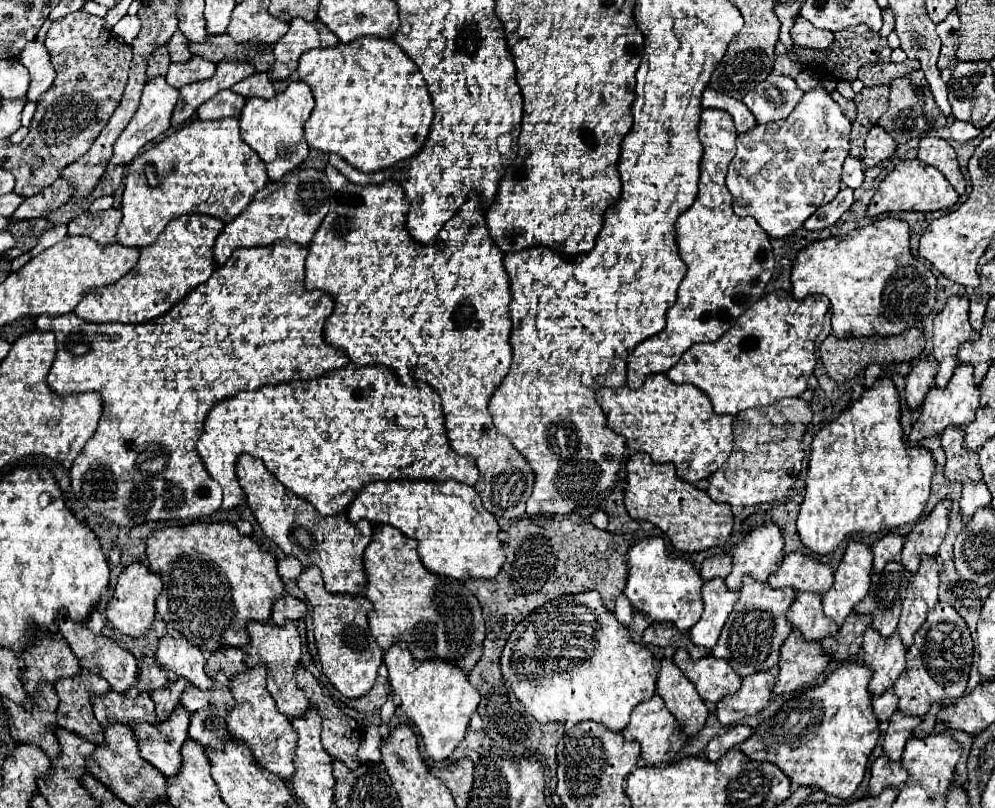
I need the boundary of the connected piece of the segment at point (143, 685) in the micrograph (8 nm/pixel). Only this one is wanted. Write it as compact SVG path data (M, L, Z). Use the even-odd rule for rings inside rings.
M155 657L139 659L141 675L137 675L135 689L137 693L153 693L153 689L161 689L167 683L167 671L157 663Z

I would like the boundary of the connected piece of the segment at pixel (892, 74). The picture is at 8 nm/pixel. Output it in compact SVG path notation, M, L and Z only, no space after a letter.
M907 59L903 63L881 63L881 65L863 65L859 69L859 79L867 85L867 87L875 87L875 85L885 85L891 83L893 79L907 75L911 71L919 69L919 61L917 59Z

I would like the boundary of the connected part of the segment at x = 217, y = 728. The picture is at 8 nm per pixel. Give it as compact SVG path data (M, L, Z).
M219 671L213 677L213 687L209 691L201 691L189 683L189 691L181 695L181 705L191 715L189 737L205 747L223 749L225 735L229 733L225 713L233 707L227 675Z

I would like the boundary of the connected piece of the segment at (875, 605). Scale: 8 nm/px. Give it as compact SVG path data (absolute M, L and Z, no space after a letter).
M897 561L887 563L883 573L871 575L871 587L867 597L855 607L857 613L869 613L871 625L889 637L897 629L901 615L901 603L905 599L905 589L909 583L909 571Z

